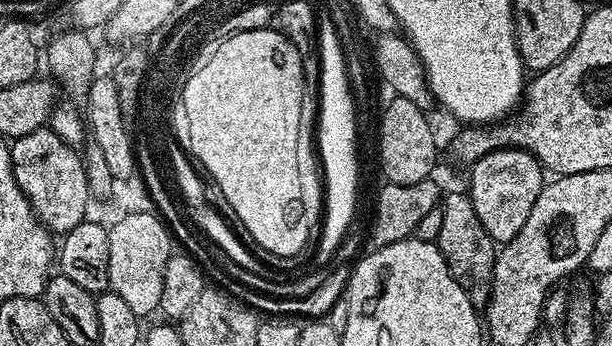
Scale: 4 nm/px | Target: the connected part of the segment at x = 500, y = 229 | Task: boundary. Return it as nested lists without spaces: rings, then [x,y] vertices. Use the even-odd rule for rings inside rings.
[[[507,147],[494,149],[479,161],[475,161],[469,166],[468,173],[468,196],[472,203],[472,211],[476,211],[476,219],[480,219],[480,227],[484,227],[484,231],[488,231],[488,235],[499,246],[516,239],[516,235],[520,235],[520,227],[524,227],[524,222],[532,211],[532,203],[536,203],[542,190],[542,166],[527,149]]]

